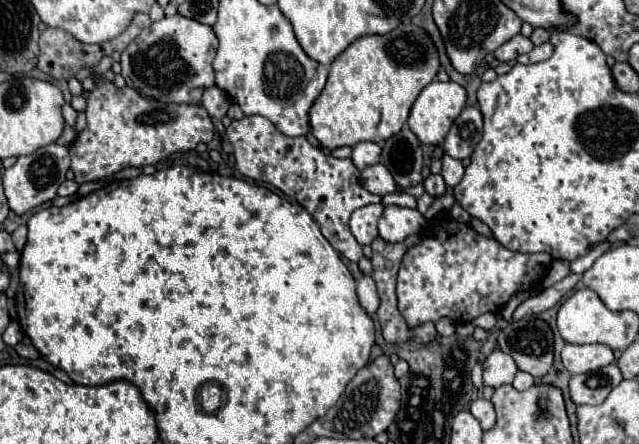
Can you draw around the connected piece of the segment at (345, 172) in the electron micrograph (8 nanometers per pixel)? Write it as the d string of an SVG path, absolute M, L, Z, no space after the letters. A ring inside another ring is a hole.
M245 116L241 120L233 120L227 128L227 140L235 148L235 168L257 182L271 184L279 188L285 196L297 198L297 202L311 214L321 228L321 234L329 240L329 244L343 254L351 262L359 262L363 250L359 242L353 238L349 230L349 216L355 208L363 208L367 204L377 204L381 198L377 194L369 194L359 184L359 170L353 166L351 158L335 158L331 154L321 152L311 146L305 136L289 138L281 134L267 118L263 116Z

